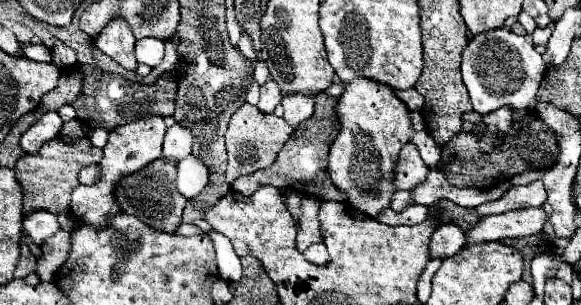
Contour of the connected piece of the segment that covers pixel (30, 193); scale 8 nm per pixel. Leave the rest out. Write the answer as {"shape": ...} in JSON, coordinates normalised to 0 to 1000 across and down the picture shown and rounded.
{"shape":[[[96,446],[83,459],[65,505],[41,505],[28,531],[28,584],[41,616],[41,702],[48,695],[90,695],[114,702],[120,689],[120,636],[134,610],[134,570],[141,551],[155,538],[169,538],[176,525],[176,492],[165,485],[151,446],[134,452],[131,466]]]}

